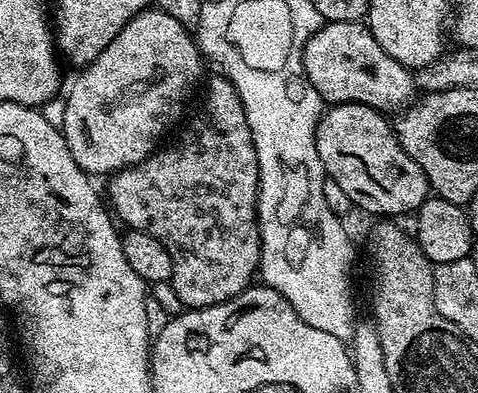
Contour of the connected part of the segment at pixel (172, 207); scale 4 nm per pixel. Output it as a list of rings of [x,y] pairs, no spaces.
[[[214,73],[214,76],[210,80],[208,79],[205,80],[205,83],[207,82],[206,96],[202,99],[202,108],[195,113],[194,120],[187,125],[186,135],[180,136],[178,143],[172,144],[167,151],[155,150],[154,154],[149,155],[144,161],[133,163],[132,166],[125,167],[123,171],[115,171],[108,179],[108,183],[110,183],[108,203],[113,214],[119,220],[122,218],[127,223],[125,226],[129,230],[148,233],[153,239],[160,241],[160,245],[164,245],[164,249],[168,249],[168,253],[172,257],[172,277],[169,283],[180,297],[183,308],[186,309],[211,307],[236,297],[241,291],[251,286],[253,279],[250,278],[253,275],[255,278],[262,261],[262,238],[258,228],[258,158],[256,157],[256,145],[252,141],[252,129],[248,129],[248,117],[244,113],[244,105],[240,101],[237,89],[230,84],[229,79],[221,73]]]

